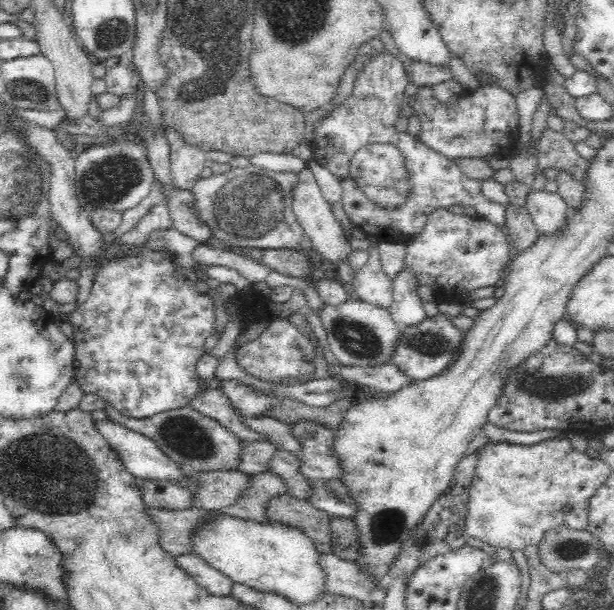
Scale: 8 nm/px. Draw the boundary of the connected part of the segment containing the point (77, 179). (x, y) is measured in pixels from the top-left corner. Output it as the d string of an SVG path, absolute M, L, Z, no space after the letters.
M133 135L114 138L109 143L80 147L72 154L73 188L81 209L90 214L104 209L123 213L144 200L156 181L154 169L146 157L144 142Z

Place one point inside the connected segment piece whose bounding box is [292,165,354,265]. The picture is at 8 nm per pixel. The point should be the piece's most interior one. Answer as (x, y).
(314, 213)

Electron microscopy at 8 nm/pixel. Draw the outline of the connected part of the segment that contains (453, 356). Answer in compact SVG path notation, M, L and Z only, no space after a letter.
M438 313L426 317L418 326L406 327L398 324L399 337L391 362L415 380L423 381L447 372L463 353L463 342L467 341L465 331L455 325L454 316Z

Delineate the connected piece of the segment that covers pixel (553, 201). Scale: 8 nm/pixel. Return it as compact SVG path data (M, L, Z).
M533 185L525 203L526 210L531 215L534 225L536 225L538 235L555 237L558 233L563 233L566 230L566 224L569 222L570 214L566 201L557 192L534 191L534 187L536 186Z

